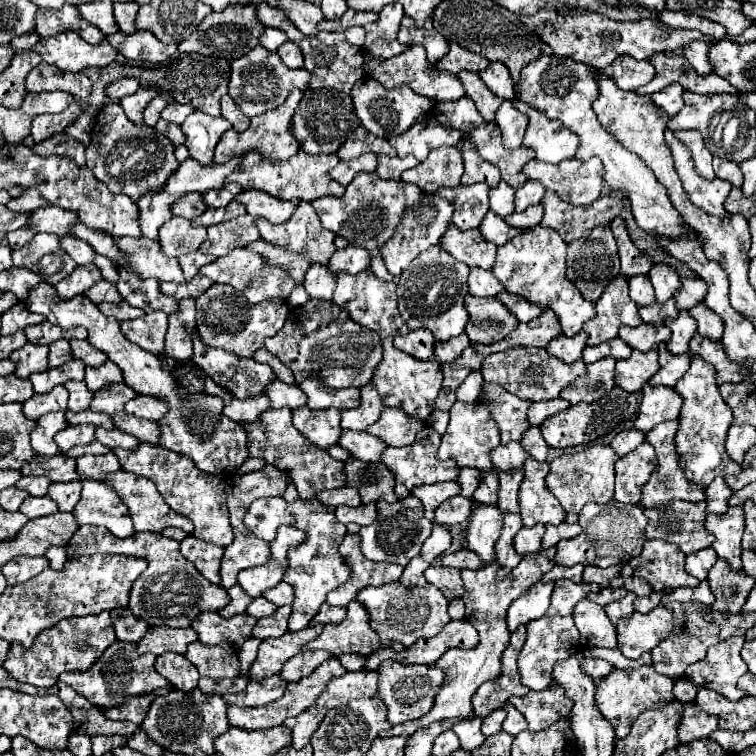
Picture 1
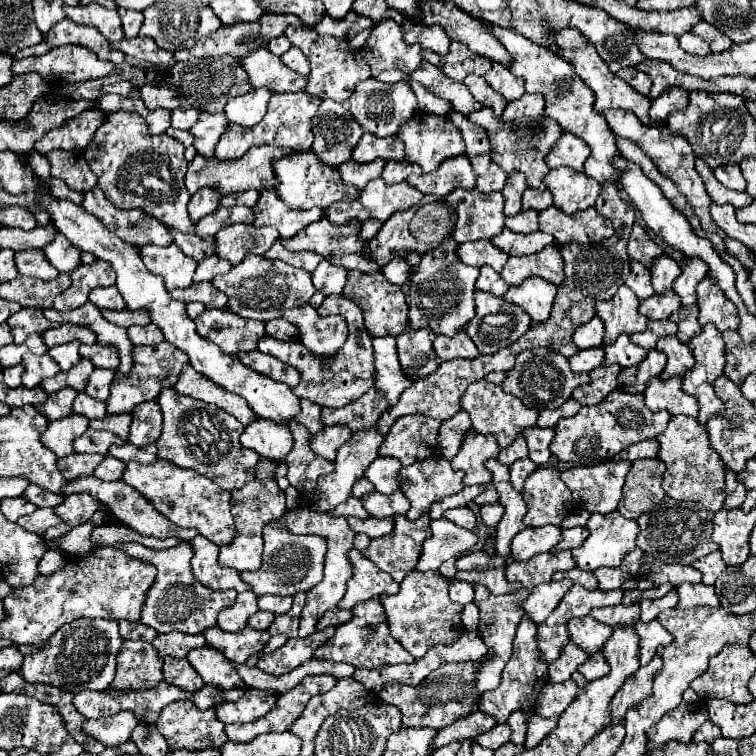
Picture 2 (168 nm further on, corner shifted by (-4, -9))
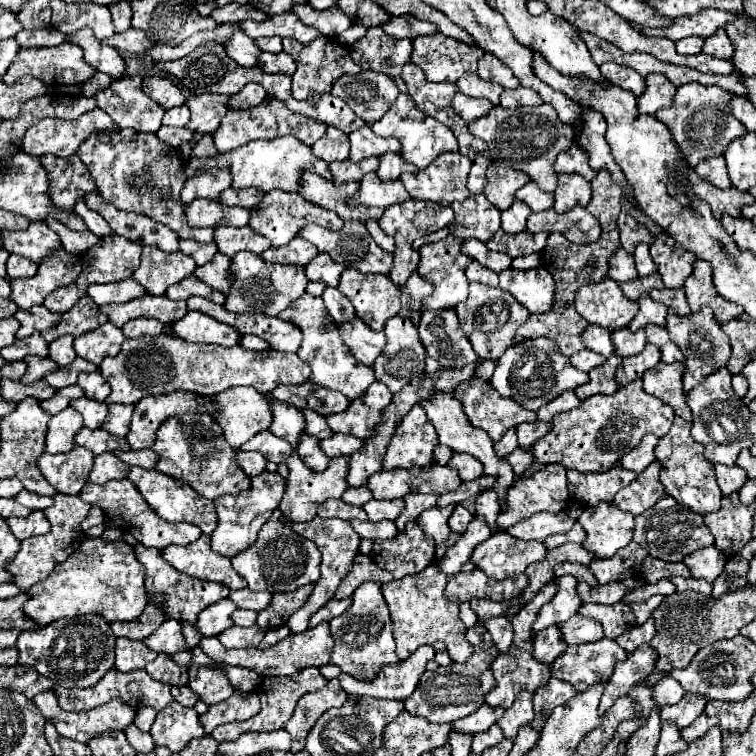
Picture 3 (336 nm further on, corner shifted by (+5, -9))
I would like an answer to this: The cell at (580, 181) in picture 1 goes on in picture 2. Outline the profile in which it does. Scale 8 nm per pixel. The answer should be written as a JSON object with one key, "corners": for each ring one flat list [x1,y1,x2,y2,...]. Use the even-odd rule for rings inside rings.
{"corners":[[569,166,549,170,543,182,551,190,555,206,565,214,575,214,579,210,595,206,595,200,601,194,601,184,597,184,583,172,571,170]]}

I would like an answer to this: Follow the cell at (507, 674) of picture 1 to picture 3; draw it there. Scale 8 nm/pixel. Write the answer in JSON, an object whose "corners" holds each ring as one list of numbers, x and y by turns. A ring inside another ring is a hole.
{"corners":[[554,580,552,582,548,582,548,584,544,584,538,592,536,592,536,596,512,618,512,626,514,626,514,640,512,640,512,648,510,648,510,652,508,654,500,654,494,662,492,662,492,666,490,666,490,670,492,670,492,674,494,674,494,678,496,678,496,686,494,686,494,690,490,690,488,694,486,694,486,704,490,704,490,706,500,706,500,708,510,708,512,706,512,702,514,702,514,698,516,698,516,694,520,692,520,690,538,690,540,686,546,686,548,684,548,680,550,680,550,664,542,664,542,662,536,662,534,660,534,656,532,656,532,624,536,622,536,616,538,616,538,612,540,612,540,608,546,604,546,602,550,602,552,598,554,598,554,594,556,594,556,584,554,584]]}

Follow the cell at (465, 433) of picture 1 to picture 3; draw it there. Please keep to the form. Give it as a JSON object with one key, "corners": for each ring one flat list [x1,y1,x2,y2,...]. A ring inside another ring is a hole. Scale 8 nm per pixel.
{"corners":[[456,452,456,454,452,456,452,460,448,462,448,466,450,466,450,468,456,468,458,474,460,474,460,478,462,478,464,482,476,480,476,478,480,478,480,476,484,474,482,462,476,460,474,456,470,456,470,454,458,454,458,452]]}

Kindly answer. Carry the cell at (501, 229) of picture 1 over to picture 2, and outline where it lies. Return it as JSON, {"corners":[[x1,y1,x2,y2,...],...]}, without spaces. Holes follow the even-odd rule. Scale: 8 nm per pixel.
{"corners":[[503,228,501,234,493,236,491,242,507,252,509,256,529,256,535,252,541,252,545,246,553,244,555,238,545,232,531,232,531,234,515,234,509,228]]}

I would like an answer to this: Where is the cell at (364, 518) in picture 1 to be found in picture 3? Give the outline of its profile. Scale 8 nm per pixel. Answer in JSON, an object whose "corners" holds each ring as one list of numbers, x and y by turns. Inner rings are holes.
{"corners":[[352,520,350,522,352,528,360,534,360,538,396,538,398,530,396,530,396,524,394,522,360,522,360,520]]}

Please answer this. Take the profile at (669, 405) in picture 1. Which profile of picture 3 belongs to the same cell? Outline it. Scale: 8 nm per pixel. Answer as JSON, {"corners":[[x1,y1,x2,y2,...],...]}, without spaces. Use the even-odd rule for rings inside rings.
{"corners":[[660,362,656,368,644,372,642,382,648,394,660,398,664,404,670,404,676,416,692,422,692,412,686,404,686,394,682,390,682,374,684,374,684,362,672,362,672,364]]}

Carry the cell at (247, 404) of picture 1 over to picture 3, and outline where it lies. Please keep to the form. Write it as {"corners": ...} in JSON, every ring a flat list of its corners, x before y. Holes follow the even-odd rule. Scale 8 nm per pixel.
{"corners":[[264,430,264,432,260,432,260,434,256,434,256,438,252,438,252,440,248,440,244,446,240,446,242,450,256,450,256,452,260,452,266,460,270,460,270,462,276,462,276,464,280,464,280,462,286,462,286,458,292,454,292,446,290,446,290,442,284,442,282,438,276,438,272,432,268,432,268,430]]}

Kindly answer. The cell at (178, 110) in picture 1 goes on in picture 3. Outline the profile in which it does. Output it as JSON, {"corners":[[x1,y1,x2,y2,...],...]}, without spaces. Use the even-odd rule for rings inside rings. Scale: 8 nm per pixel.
{"corners":[[178,106,178,108,170,108,164,114,164,124,166,126,186,126,190,120,190,110,186,106]]}

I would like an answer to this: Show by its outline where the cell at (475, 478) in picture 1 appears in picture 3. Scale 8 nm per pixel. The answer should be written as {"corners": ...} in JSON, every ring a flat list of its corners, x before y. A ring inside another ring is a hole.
{"corners":[[484,490,484,494,478,494,476,514,486,520,486,524,490,526,492,532,498,530,498,526,496,526,498,512,500,512,500,502,498,502,498,494,494,490]]}

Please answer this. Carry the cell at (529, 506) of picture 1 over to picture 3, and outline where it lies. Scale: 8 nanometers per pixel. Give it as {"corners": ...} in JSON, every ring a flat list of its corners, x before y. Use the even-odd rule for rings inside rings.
{"corners":[[548,464,544,468,540,468,538,472,530,474,530,476,524,476,524,478,518,478,508,494,506,494,506,510,502,510,496,518,498,526,500,528,508,528,508,526,514,526,516,522,520,522,522,518,528,518,536,512,542,512,542,510,548,510,552,514,558,514,560,510,564,510,568,506,568,500,570,500,570,494,568,494,568,488,566,488,566,468,564,466,558,466,558,464]]}

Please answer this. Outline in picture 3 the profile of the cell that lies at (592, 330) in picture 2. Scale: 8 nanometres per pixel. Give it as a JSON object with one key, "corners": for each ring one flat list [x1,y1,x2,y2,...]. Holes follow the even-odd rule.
{"corners":[[590,324,588,330,584,330,584,340,586,340,586,348,602,354,604,358,610,358,614,354,612,332,608,328,600,328,596,324]]}

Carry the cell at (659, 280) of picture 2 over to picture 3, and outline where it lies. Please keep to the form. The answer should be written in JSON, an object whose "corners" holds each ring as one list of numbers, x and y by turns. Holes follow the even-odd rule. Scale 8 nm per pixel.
{"corners":[[640,242,634,250,634,260,636,260,636,270,640,276,648,276,652,272,656,272,656,264,652,262,650,258,650,252,648,252,648,244,646,242]]}

